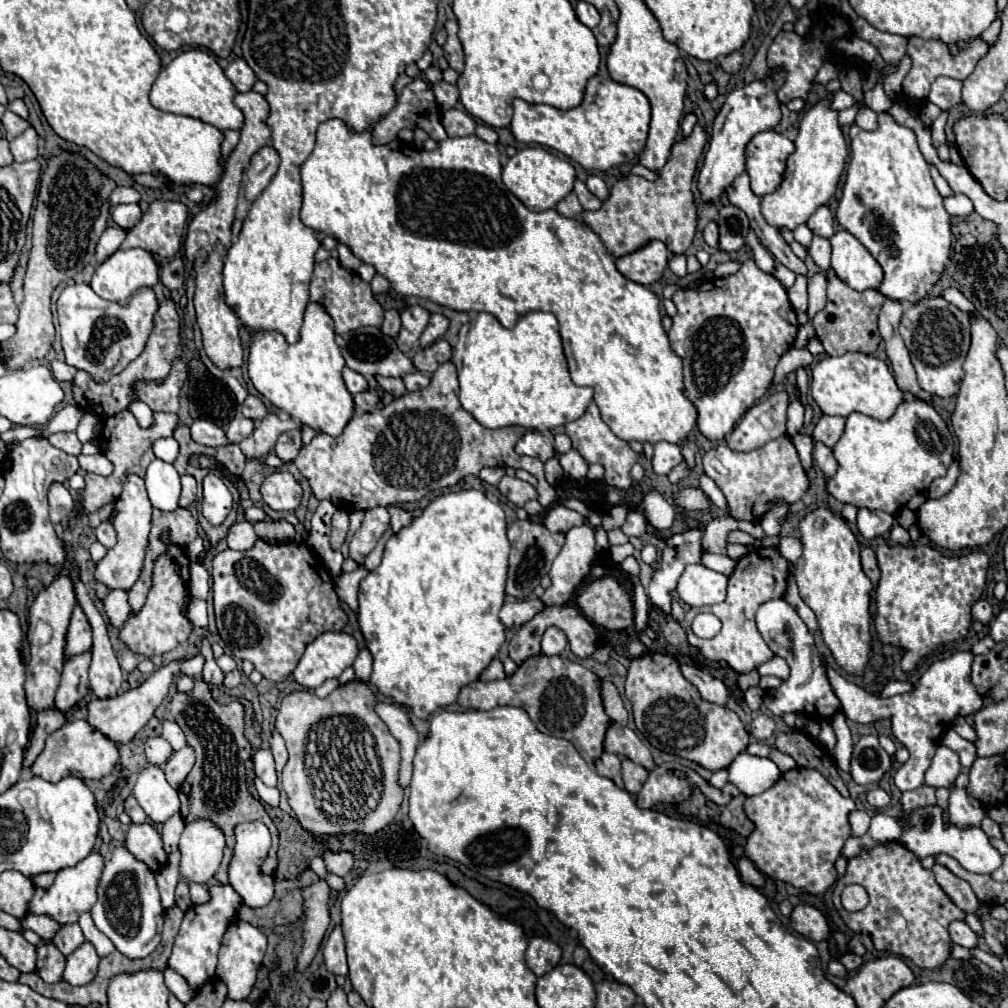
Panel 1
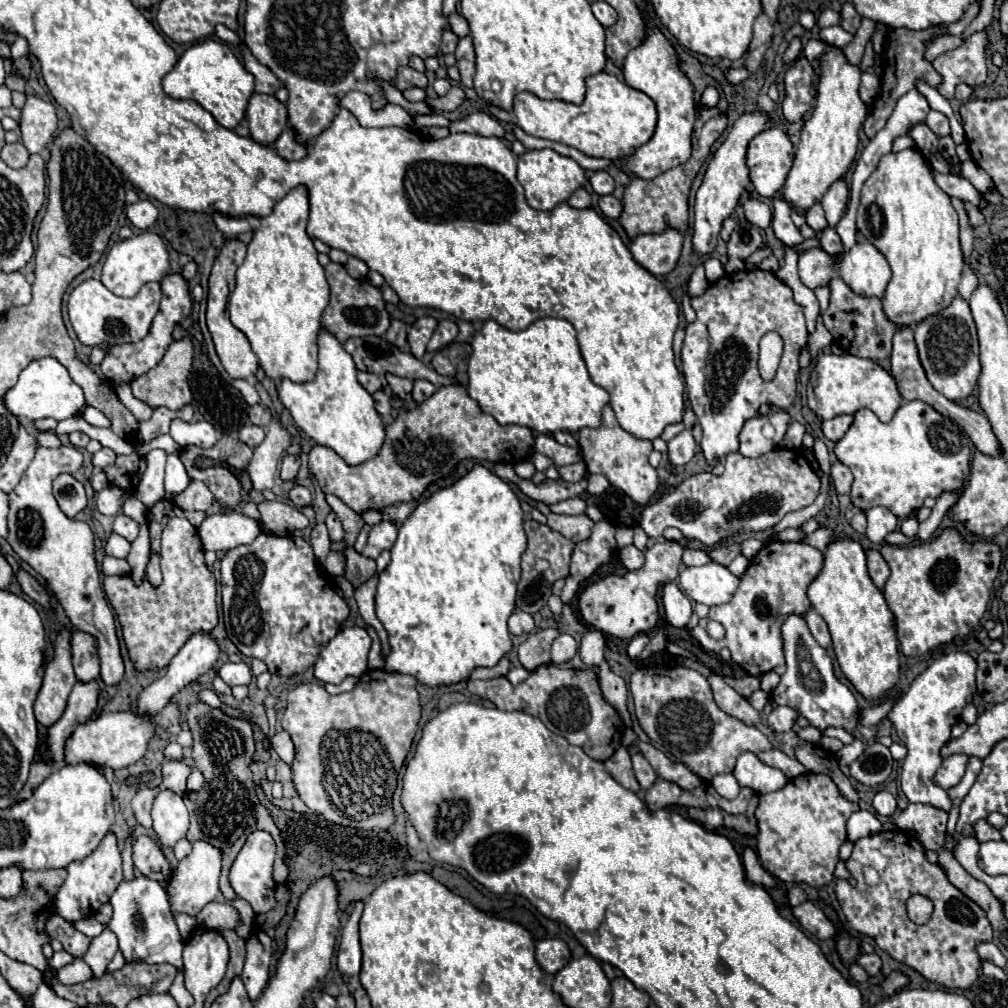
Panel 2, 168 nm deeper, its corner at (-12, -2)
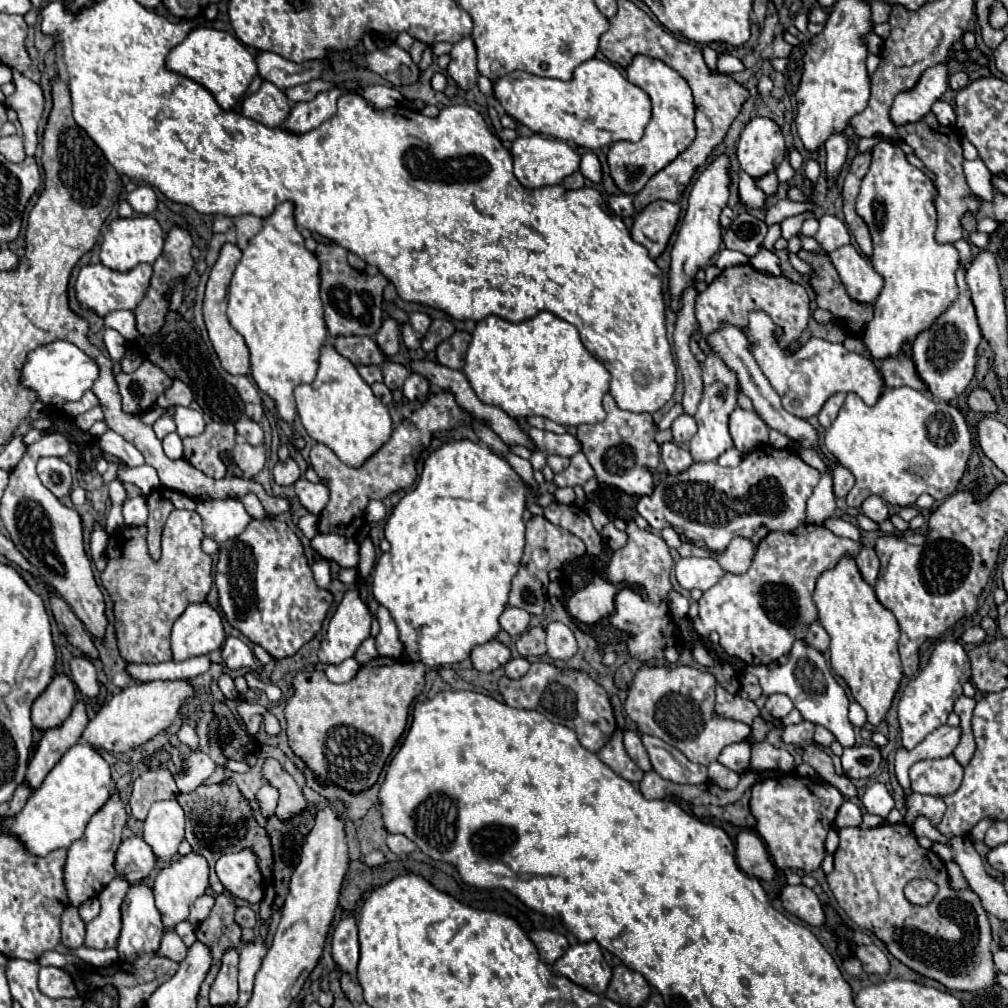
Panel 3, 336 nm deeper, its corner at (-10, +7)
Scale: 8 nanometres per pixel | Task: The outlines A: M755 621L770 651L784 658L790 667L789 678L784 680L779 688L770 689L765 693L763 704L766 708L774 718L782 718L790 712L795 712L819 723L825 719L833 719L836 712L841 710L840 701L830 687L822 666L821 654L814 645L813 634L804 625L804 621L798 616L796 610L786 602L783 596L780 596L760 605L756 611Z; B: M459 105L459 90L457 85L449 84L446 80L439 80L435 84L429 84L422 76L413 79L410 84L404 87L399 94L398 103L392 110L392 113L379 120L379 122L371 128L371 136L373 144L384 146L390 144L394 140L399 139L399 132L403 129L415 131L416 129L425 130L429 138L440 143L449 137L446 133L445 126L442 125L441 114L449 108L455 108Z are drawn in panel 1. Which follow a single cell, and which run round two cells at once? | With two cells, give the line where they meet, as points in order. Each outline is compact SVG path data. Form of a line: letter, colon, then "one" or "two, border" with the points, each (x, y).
A: one
B: two, border (431, 85), (431, 91), (442, 111)

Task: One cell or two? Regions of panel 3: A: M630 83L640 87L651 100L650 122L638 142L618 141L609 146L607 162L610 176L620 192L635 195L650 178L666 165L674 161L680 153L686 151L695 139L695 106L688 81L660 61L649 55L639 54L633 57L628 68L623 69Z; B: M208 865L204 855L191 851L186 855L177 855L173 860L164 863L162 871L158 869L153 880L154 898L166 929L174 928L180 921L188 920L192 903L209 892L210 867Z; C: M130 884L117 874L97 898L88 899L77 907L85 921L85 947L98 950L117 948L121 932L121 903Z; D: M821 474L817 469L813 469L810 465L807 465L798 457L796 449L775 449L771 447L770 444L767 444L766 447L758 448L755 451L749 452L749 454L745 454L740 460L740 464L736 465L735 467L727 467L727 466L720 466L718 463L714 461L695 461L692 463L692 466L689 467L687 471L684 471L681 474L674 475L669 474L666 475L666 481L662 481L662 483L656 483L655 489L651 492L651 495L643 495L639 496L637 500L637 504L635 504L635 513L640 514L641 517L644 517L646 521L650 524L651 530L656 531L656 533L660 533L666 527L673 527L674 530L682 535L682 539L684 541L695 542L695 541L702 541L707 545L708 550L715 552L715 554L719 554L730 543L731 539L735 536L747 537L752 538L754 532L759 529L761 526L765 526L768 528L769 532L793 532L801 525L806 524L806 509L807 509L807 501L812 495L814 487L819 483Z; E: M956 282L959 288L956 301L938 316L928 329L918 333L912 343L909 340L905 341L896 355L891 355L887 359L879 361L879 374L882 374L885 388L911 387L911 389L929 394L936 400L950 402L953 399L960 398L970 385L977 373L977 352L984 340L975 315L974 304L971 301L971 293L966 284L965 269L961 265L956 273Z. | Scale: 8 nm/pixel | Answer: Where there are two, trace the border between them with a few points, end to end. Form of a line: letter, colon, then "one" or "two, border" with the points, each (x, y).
A: one
B: one
C: two, border (97, 898), (100, 910), (85, 923)
D: one
E: two, border (912, 343), (911, 357), (915, 370), (930, 394)

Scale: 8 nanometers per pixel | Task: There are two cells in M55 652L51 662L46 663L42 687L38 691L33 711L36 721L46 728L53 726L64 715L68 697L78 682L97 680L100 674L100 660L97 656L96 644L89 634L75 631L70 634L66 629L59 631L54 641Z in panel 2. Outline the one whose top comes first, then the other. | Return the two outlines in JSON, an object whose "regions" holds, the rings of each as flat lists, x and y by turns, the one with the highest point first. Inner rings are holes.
{"regions":[[[62,628,54,641,55,655,45,665,42,687,33,704,36,721,46,728,53,726,64,715,68,697,79,682,73,670,70,641,71,634]],[[75,631,71,634,71,659,76,679,79,682,97,680,100,674,100,660,96,644,89,634]]]}

